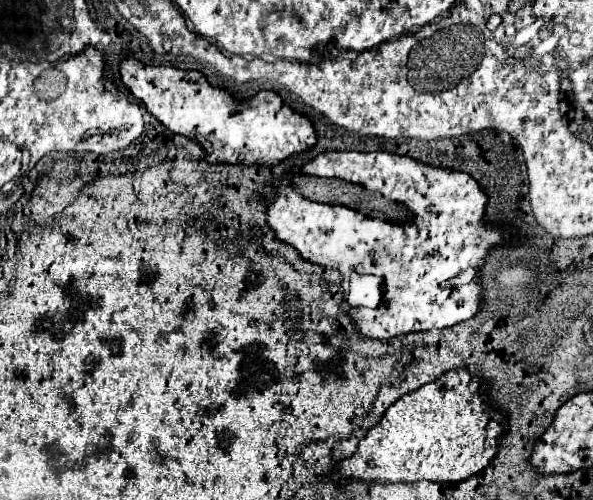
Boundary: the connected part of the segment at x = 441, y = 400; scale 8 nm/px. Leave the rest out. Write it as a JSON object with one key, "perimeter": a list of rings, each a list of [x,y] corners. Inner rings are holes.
{"perimeter":[[[451,370],[437,378],[435,382],[429,382],[421,388],[417,388],[411,394],[401,396],[393,406],[387,408],[379,424],[375,424],[367,436],[359,442],[357,452],[351,458],[345,458],[333,466],[331,472],[321,474],[319,478],[331,478],[335,484],[345,484],[347,480],[361,480],[365,484],[413,484],[419,480],[429,482],[461,482],[479,470],[483,470],[489,460],[497,452],[497,438],[503,434],[505,422],[503,416],[489,410],[487,402],[483,400],[483,394],[479,390],[479,378],[475,380],[469,376],[467,370]]]}

